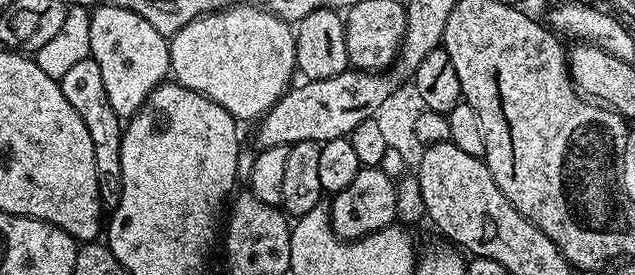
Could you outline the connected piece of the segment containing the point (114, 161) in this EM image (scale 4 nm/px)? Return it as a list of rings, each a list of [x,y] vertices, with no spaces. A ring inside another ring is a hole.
[[[93,59],[79,62],[72,66],[68,74],[60,82],[64,98],[80,114],[84,126],[88,126],[88,138],[92,138],[92,154],[96,154],[96,170],[98,171],[98,189],[103,205],[113,210],[118,207],[122,193],[122,175],[120,174],[120,146],[124,124],[108,102],[108,93],[104,90],[103,75],[100,66]]]

